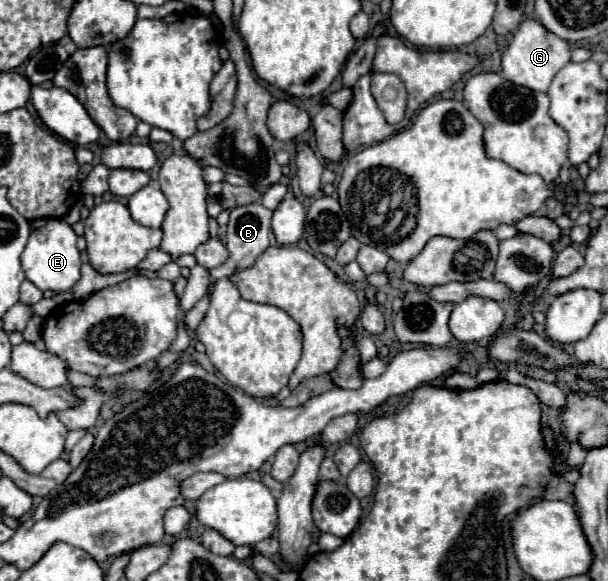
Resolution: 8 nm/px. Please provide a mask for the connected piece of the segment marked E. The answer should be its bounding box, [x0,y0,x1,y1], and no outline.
[22,218,80,292]

